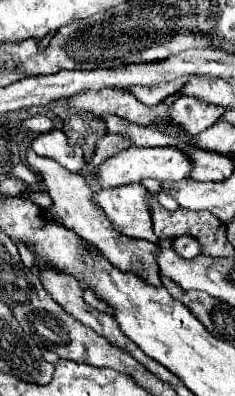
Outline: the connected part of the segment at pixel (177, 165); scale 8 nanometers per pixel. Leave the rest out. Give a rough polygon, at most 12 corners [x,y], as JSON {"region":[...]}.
{"region":[[127,148],[95,168],[99,188],[183,180],[177,148]]}

